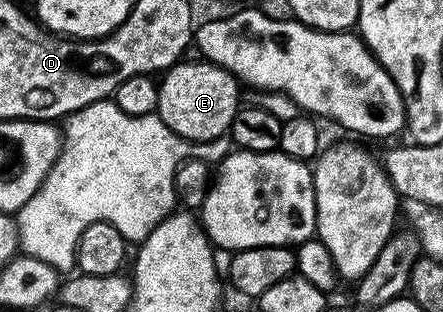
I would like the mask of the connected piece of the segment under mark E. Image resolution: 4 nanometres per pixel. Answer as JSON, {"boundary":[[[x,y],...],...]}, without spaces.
{"boundary":[[[178,61],[160,76],[156,114],[176,135],[195,143],[222,138],[228,132],[239,110],[237,87],[239,80],[229,71],[208,61],[185,63]]]}

